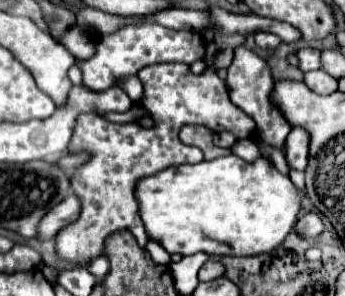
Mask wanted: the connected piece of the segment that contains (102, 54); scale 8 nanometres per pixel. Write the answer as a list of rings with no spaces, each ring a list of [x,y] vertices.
[[[128,23],[122,25],[112,35],[94,38],[96,51],[90,59],[76,59],[78,69],[82,71],[82,85],[92,91],[106,91],[114,87],[120,79],[136,75],[142,67],[156,63],[186,63],[192,65],[198,59],[204,59],[206,41],[198,31],[174,31],[158,23]]]

